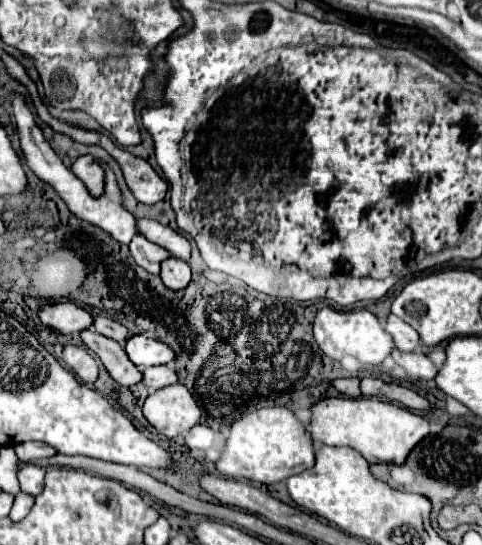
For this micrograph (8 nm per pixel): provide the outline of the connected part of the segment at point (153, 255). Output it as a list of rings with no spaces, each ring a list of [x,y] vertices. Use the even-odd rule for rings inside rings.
[[[134,235],[134,239],[130,241],[130,255],[134,257],[136,265],[140,265],[142,269],[146,269],[148,273],[154,273],[154,261],[158,261],[158,265],[170,257],[170,253],[166,253],[166,249]]]

